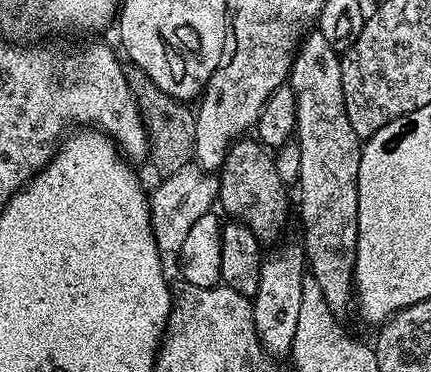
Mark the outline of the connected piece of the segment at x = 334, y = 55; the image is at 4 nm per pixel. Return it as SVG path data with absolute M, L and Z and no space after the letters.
M311 30L304 35L299 51L295 53L295 60L291 63L291 74L289 83L295 92L295 101L297 102L297 118L295 119L295 136L301 150L301 174L297 181L297 189L299 188L299 220L303 223L303 237L301 243L305 253L305 264L309 269L309 274L313 278L317 278L317 282L321 286L321 294L325 294L325 302L331 308L332 312L342 314L347 307L352 307L353 297L356 295L355 290L355 255L357 254L357 198L359 191L357 190L357 178L359 177L359 167L361 166L361 137L353 130L353 125L349 122L349 114L345 114L345 90L341 90L341 56L340 53L333 50L333 46L329 46L329 41L325 38L325 34L321 34L318 30Z

